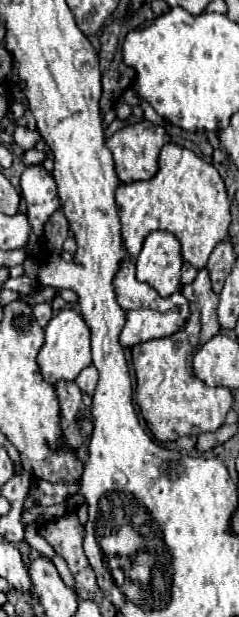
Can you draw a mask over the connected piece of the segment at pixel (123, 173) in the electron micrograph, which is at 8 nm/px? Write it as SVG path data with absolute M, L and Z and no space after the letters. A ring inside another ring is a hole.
M143 119L143 121L135 123L135 125L125 125L123 129L119 129L113 137L109 137L105 141L105 145L113 155L117 177L123 183L133 183L133 181L151 179L157 173L157 157L159 157L161 147L167 141L169 141L169 135L167 135L167 131L163 127L157 127L151 121Z

